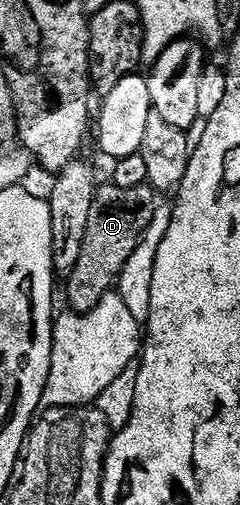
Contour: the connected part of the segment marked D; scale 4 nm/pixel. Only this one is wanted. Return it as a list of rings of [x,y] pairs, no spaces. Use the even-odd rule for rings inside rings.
[[[101,186],[97,190],[90,209],[90,221],[86,225],[86,237],[82,241],[82,253],[78,253],[78,261],[66,279],[69,303],[67,306],[73,312],[94,309],[119,284],[126,261],[130,261],[130,255],[134,253],[134,249],[138,249],[150,221],[154,221],[158,195],[151,186],[134,189],[107,186]]]

